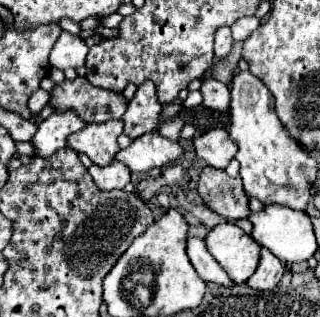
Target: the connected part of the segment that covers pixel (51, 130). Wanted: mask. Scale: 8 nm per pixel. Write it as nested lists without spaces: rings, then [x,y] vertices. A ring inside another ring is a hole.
[[[72,111],[66,113],[52,113],[48,119],[38,123],[38,129],[32,137],[32,147],[36,157],[50,157],[58,149],[66,147],[66,139],[70,133],[80,131],[86,123],[74,115]]]

